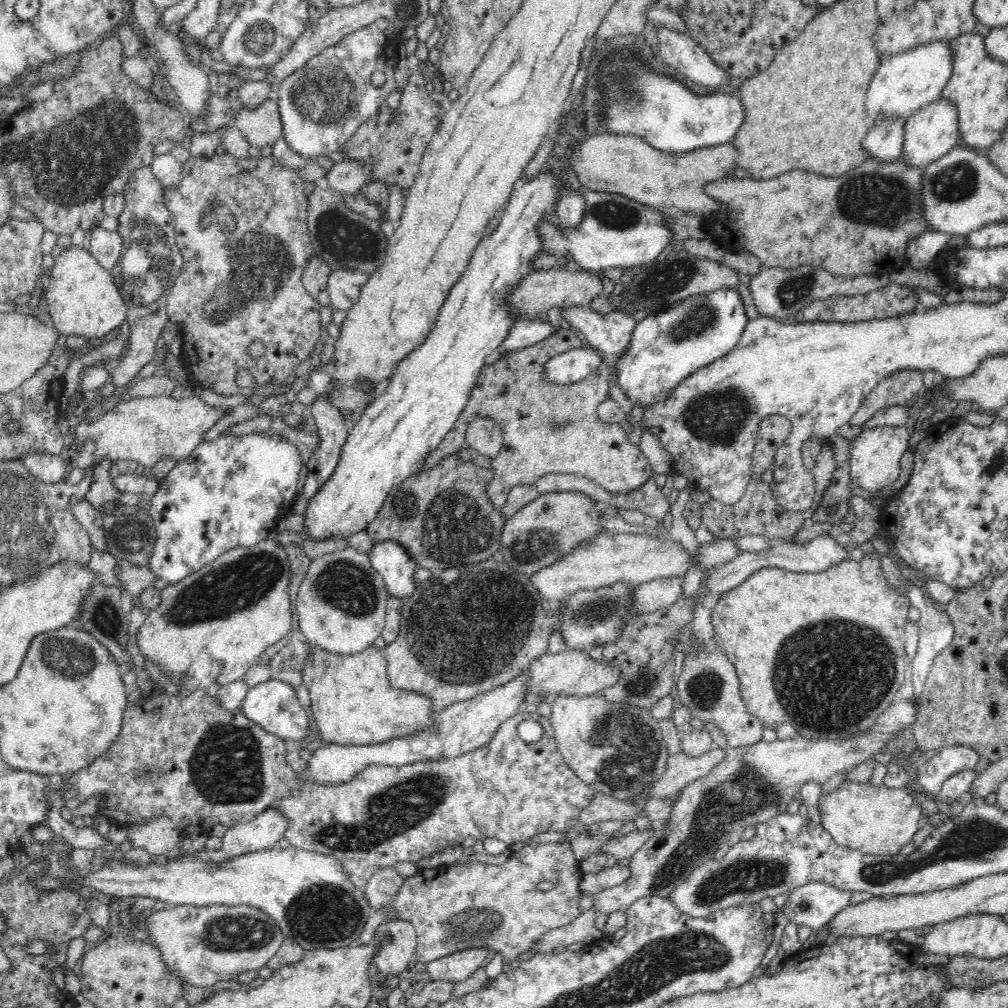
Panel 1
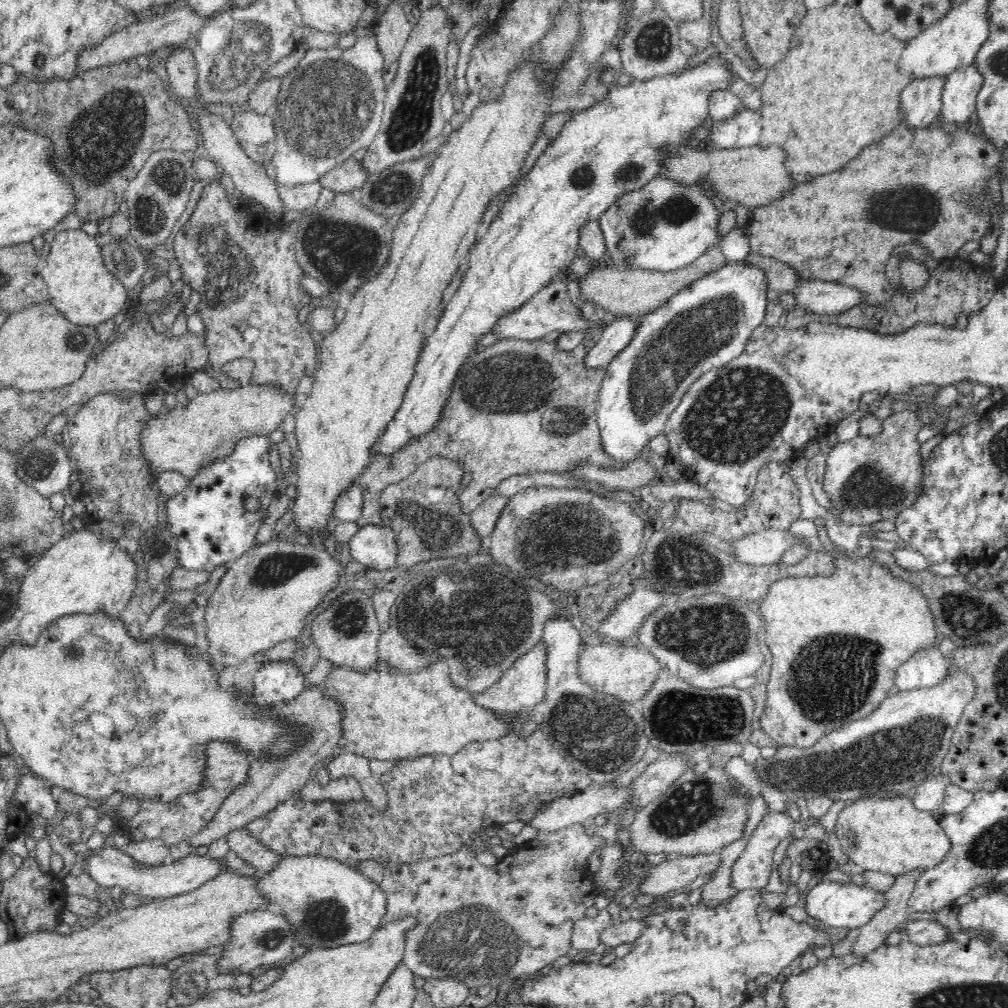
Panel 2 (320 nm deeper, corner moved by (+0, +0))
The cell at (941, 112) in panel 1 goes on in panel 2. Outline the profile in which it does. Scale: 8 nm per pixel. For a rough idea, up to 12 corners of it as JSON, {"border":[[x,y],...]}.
{"border":[[976,65],[945,77],[935,126],[968,125],[984,77]]}

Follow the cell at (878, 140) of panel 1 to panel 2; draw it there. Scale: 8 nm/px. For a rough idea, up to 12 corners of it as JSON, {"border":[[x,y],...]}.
{"border":[[945,77],[910,80],[900,94],[902,124],[933,126]]}

